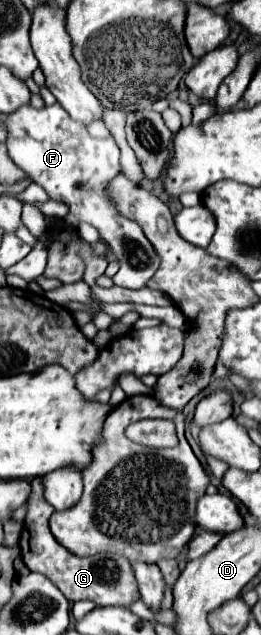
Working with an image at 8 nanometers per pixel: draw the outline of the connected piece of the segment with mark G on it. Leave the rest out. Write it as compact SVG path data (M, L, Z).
M42 477L32 479L32 493L28 499L24 529L20 535L20 553L22 553L22 559L28 565L28 569L46 575L72 603L88 599L100 607L104 607L104 605L130 607L136 599L140 599L132 563L124 555L116 555L116 553L98 553L92 557L76 557L76 555L68 553L50 533L48 519L50 519L52 511L54 511L54 507L44 499Z

